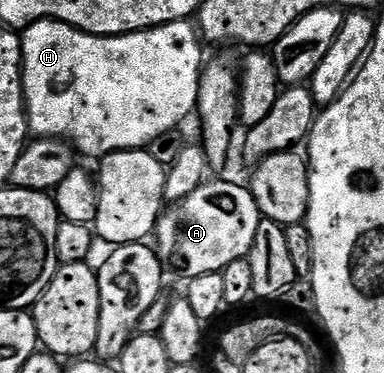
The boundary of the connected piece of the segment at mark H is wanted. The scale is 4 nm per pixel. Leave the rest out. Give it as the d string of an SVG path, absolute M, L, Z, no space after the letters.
M40 19L21 35L21 84L25 94L25 119L38 140L68 141L94 161L116 151L148 148L155 137L176 131L197 106L202 40L192 22L168 23L126 35L89 35L78 27L54 19Z

